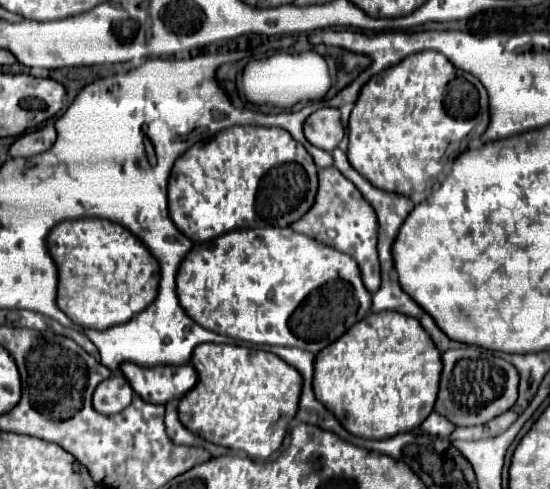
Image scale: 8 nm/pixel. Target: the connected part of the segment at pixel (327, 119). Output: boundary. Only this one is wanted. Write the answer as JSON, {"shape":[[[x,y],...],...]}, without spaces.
{"shape":[[[319,108],[305,120],[303,132],[305,132],[305,138],[313,146],[325,152],[333,152],[345,134],[341,120],[339,120],[339,110],[337,108]]]}

